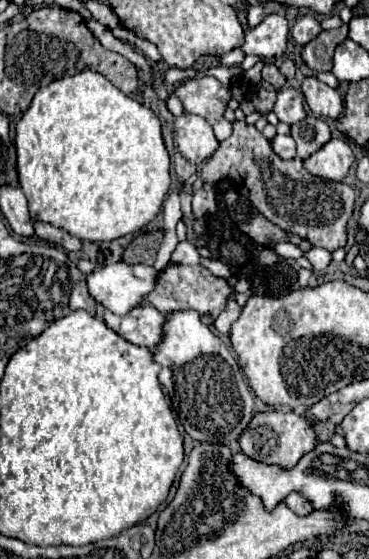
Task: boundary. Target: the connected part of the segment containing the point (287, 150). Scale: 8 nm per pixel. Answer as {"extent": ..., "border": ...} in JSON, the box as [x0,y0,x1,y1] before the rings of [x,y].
{"extent":[272,135,296,159],"border":[[[276,135],[272,139],[272,147],[274,151],[282,157],[282,159],[292,159],[296,157],[296,143],[290,135]]]}

